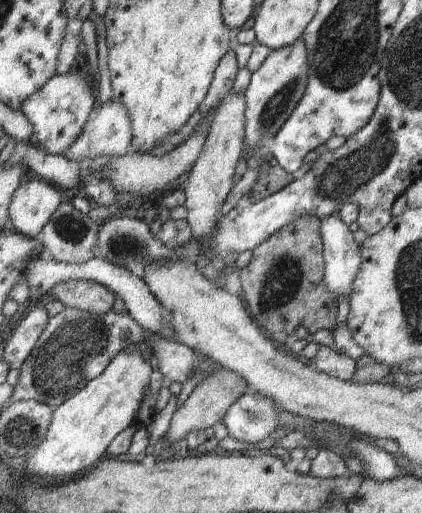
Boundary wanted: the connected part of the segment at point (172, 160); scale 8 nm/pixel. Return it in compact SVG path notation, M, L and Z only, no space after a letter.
M216 106L209 112L207 121L199 126L197 132L188 138L182 145L173 149L170 153L164 154L164 157L156 157L150 153L139 153L133 155L124 155L112 158L103 170L103 178L109 179L117 192L141 193L150 195L152 193L162 193L166 191L165 187L171 184L179 175L188 171L195 164L200 155L202 146L207 138L207 129L211 122L211 117L215 112Z

